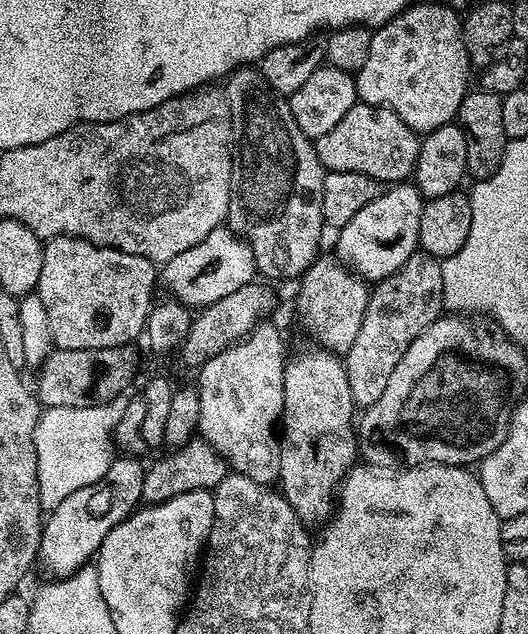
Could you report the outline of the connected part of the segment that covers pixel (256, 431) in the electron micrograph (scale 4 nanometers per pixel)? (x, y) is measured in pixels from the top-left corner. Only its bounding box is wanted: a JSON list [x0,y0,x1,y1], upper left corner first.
[195,323,285,486]

